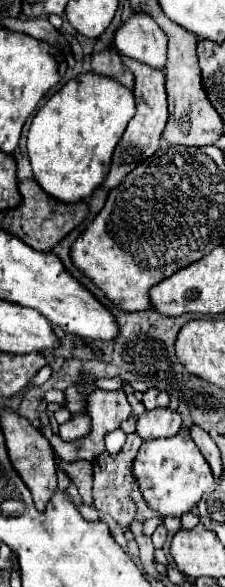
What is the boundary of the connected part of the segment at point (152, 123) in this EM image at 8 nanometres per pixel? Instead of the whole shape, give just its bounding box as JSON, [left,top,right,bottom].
[100,59,168,191]

